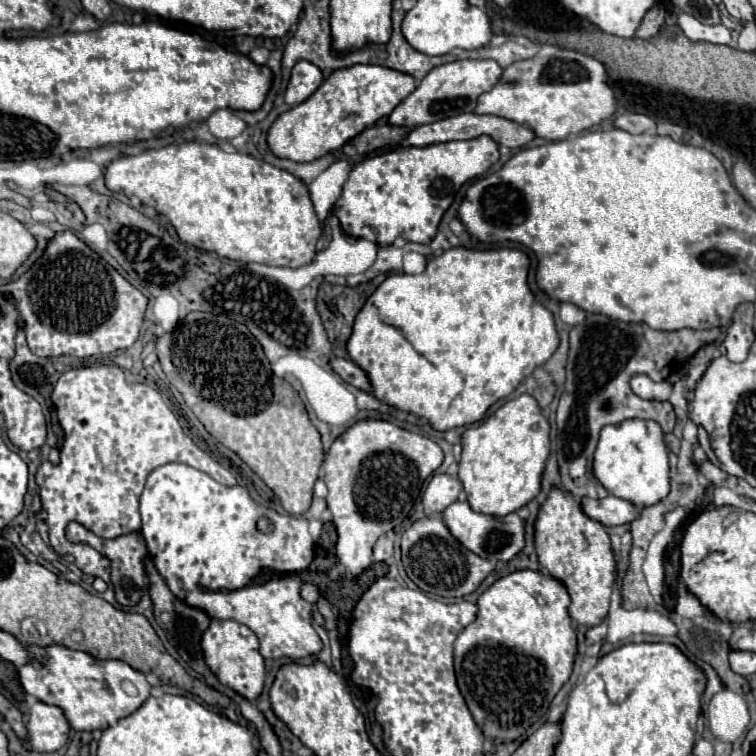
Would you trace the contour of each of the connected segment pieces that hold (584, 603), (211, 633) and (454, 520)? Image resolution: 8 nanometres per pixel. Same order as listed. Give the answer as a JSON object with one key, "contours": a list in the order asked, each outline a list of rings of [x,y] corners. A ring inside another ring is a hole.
{"contours":[[[[551,488],[539,508],[533,536],[539,564],[547,568],[551,576],[561,580],[569,590],[571,618],[583,626],[601,624],[609,612],[609,602],[617,578],[617,560],[607,528],[601,522],[591,520],[583,512],[581,502],[569,496],[563,488]]],[[[211,620],[209,628],[201,638],[201,648],[207,666],[221,684],[233,688],[247,700],[255,700],[261,694],[265,682],[265,662],[259,654],[257,636],[245,624],[239,624],[235,620]]],[[[455,502],[449,508],[445,508],[443,512],[443,520],[447,524],[447,528],[453,532],[453,536],[457,536],[457,540],[461,540],[461,544],[465,544],[465,548],[469,548],[471,552],[479,554],[481,558],[489,560],[489,562],[509,562],[521,548],[523,548],[523,520],[513,512],[507,514],[505,518],[495,518],[495,516],[487,516],[487,514],[477,514],[469,508],[467,502]]]]}

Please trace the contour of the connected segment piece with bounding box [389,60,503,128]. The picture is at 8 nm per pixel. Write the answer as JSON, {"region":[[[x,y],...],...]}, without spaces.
{"region":[[[455,60],[433,68],[417,88],[391,112],[389,124],[397,126],[421,126],[457,116],[463,112],[475,112],[477,98],[489,92],[501,78],[503,68],[495,60]]]}

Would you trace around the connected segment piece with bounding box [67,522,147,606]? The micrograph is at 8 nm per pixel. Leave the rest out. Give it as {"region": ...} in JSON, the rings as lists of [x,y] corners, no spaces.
{"region":[[[73,522],[67,528],[67,538],[73,540],[73,542],[87,542],[89,546],[93,546],[99,554],[103,554],[111,562],[111,582],[113,582],[113,588],[115,588],[115,600],[121,606],[135,606],[139,602],[141,590],[147,586],[147,576],[145,576],[145,570],[143,570],[143,564],[141,564],[143,556],[147,554],[147,546],[145,546],[143,536],[139,532],[131,532],[131,534],[125,534],[125,536],[113,538],[113,540],[105,540],[105,538],[95,536],[87,528]]]}

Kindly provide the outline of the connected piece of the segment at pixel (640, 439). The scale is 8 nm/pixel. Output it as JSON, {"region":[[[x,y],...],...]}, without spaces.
{"region":[[[631,418],[621,424],[605,426],[595,450],[593,472],[597,480],[613,494],[635,506],[653,506],[669,494],[669,460],[661,426],[655,420]]]}

